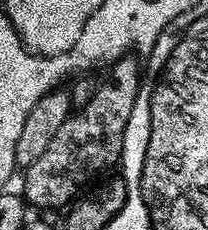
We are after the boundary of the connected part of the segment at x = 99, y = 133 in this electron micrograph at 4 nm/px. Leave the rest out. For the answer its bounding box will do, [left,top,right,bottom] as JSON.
[24,54,140,210]

